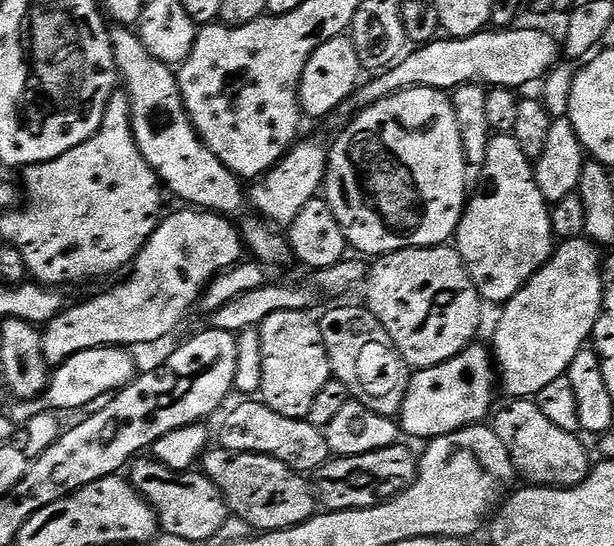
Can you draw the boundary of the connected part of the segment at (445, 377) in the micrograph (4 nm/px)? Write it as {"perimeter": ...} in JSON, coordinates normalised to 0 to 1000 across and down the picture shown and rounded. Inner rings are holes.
{"perimeter":[[[770,632],[746,647],[746,654],[733,654],[733,661],[720,668],[686,672],[666,692],[661,727],[651,744],[648,773],[653,791],[663,802],[666,797],[671,804],[695,808],[751,789],[754,782],[787,777],[793,769],[788,766],[803,758],[801,736],[808,731],[808,716],[811,723],[811,681],[805,670],[805,652],[793,634]]]}

